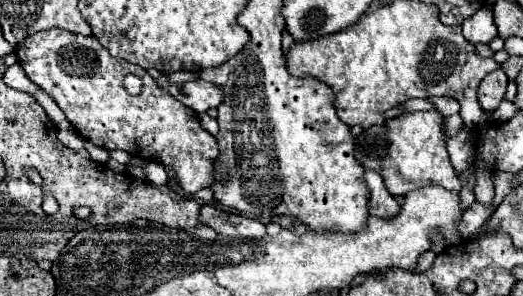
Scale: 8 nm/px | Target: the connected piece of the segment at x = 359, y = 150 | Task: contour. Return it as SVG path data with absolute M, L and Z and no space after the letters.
M438 111L402 113L388 119L384 125L368 127L356 137L356 159L362 167L382 173L390 195L406 195L426 185L442 185L460 191L460 181L446 149L444 117Z

